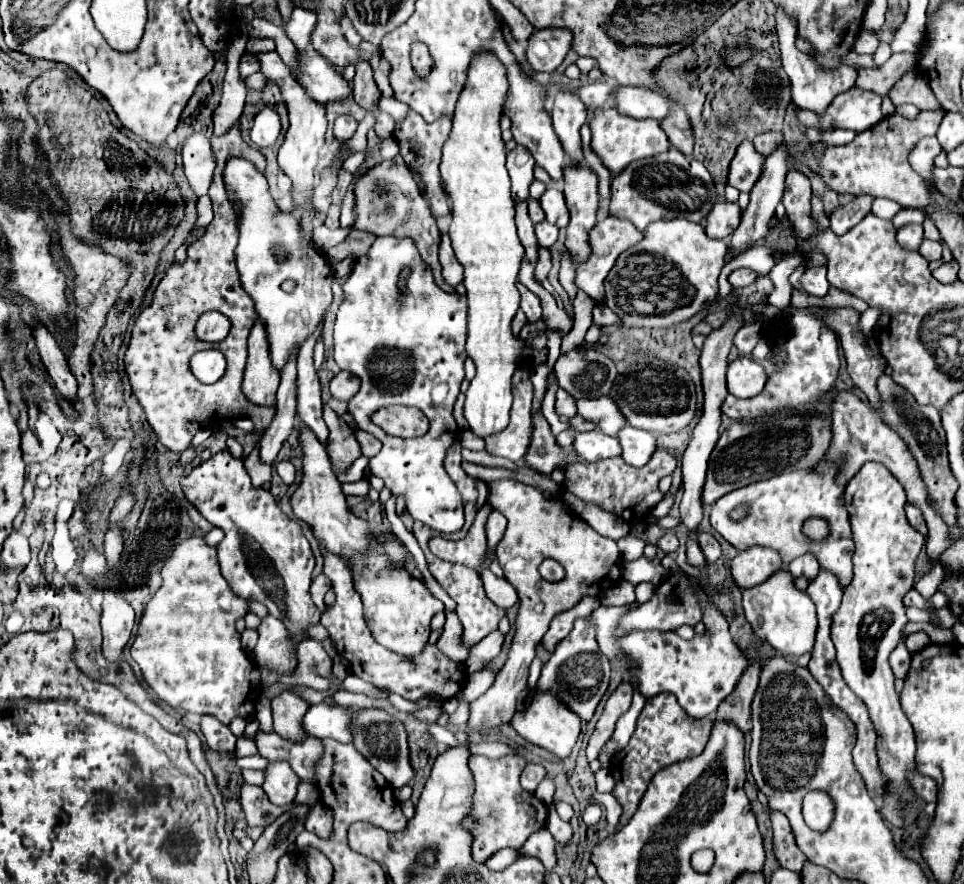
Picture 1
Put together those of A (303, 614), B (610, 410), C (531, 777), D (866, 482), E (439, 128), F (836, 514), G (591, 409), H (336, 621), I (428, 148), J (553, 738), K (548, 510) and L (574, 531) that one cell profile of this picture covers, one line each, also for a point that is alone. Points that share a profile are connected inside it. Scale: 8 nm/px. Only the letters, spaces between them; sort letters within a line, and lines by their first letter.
A
B G
C
D
E I
F
H
J
K L

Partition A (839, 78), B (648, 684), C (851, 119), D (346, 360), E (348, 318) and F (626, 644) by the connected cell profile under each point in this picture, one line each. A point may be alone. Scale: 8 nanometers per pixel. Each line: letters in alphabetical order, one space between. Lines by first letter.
A
B F
C
D E

